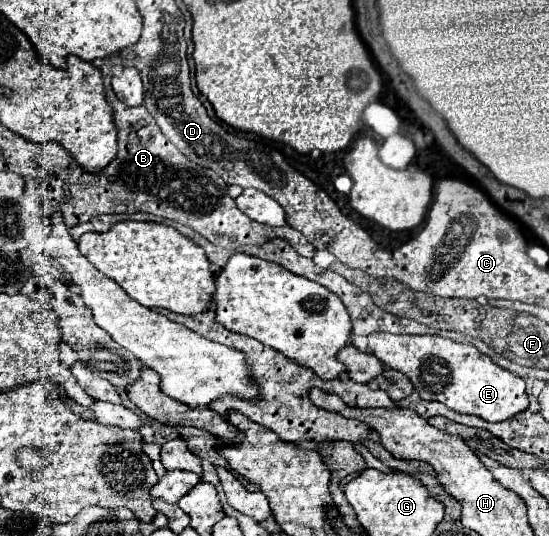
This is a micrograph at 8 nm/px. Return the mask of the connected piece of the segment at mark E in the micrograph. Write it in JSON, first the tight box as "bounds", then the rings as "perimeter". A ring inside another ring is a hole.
{"bounds":[368,333,530,423],"perimeter":[[[372,333],[368,335],[368,351],[376,355],[386,367],[404,373],[414,383],[422,399],[444,403],[452,411],[498,423],[516,417],[530,405],[524,379],[498,367],[474,345],[456,343],[440,335]]]}

